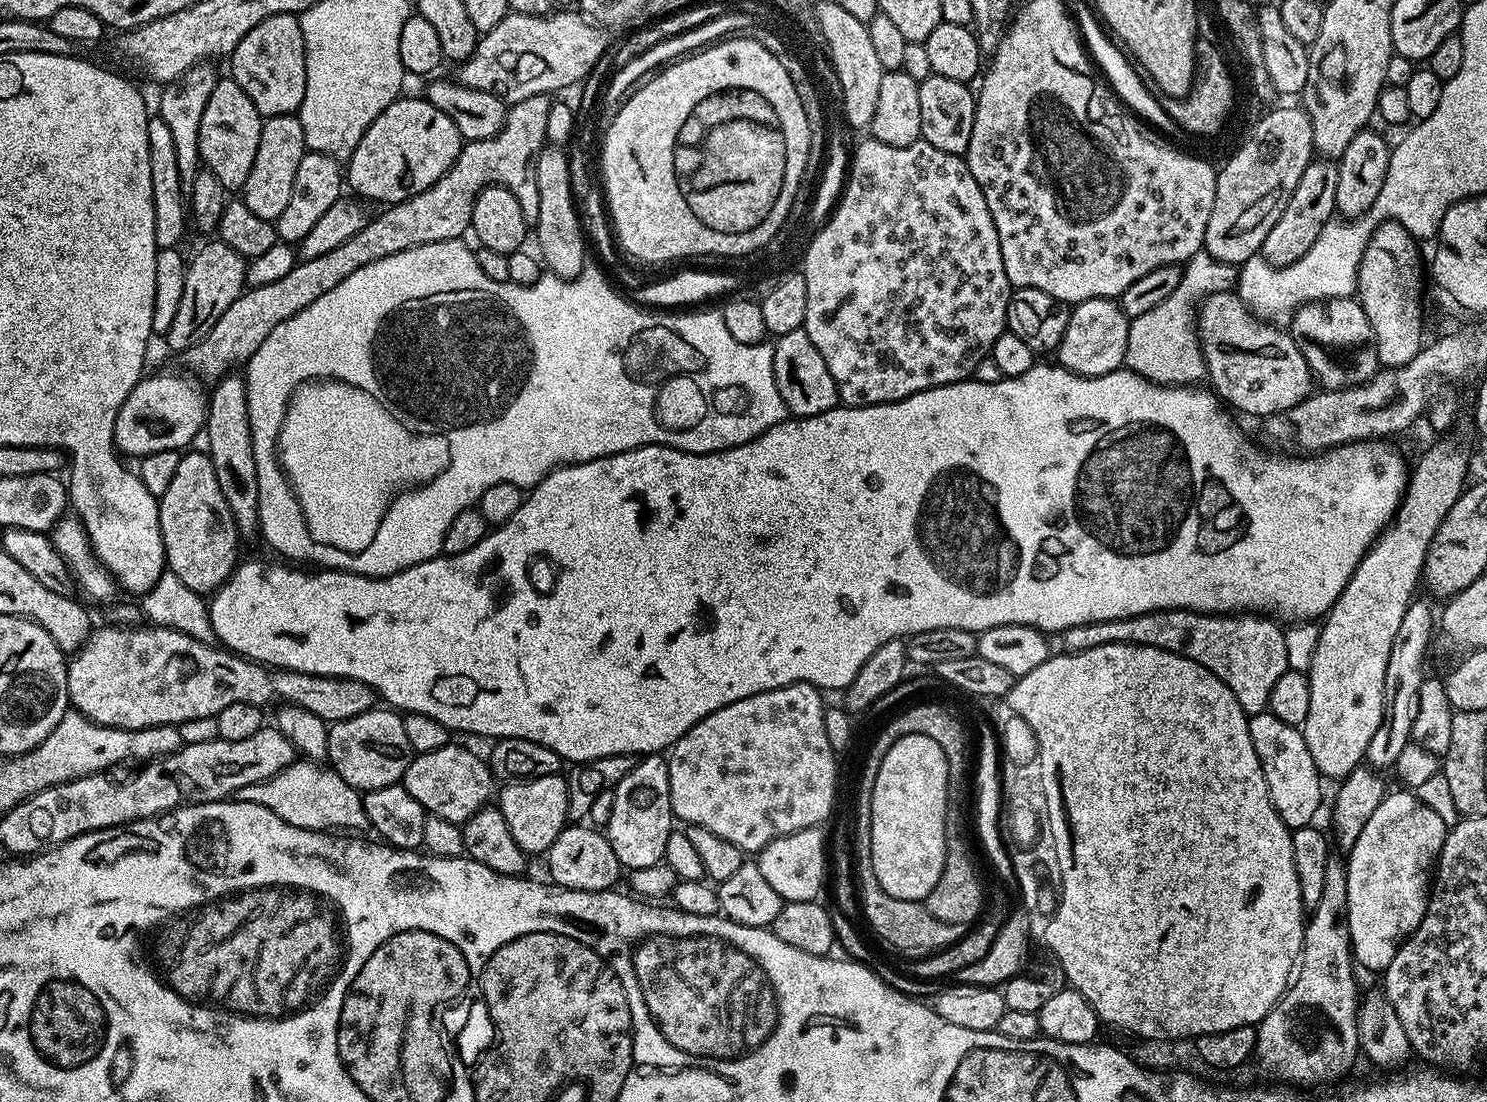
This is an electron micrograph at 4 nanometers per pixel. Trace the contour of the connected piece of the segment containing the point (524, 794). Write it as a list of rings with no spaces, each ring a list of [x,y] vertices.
[[[563,775],[533,776],[531,780],[518,780],[503,785],[498,807],[502,818],[506,818],[506,826],[510,826],[510,834],[514,834],[514,842],[523,852],[529,854],[547,853],[549,846],[558,838],[558,834],[569,823],[568,819],[568,781]]]

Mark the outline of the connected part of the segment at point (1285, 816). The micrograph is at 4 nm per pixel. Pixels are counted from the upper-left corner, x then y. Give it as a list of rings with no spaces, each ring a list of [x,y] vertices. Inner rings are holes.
[[[1269,710],[1262,711],[1257,716],[1249,716],[1248,729],[1254,750],[1258,754],[1258,762],[1262,762],[1262,774],[1266,778],[1274,810],[1278,810],[1282,822],[1289,830],[1309,827],[1320,808],[1322,777],[1314,766],[1314,758],[1310,758],[1310,750],[1306,750],[1303,731],[1282,722],[1281,718]]]

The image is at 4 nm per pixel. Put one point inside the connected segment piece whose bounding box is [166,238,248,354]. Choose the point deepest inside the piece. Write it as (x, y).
(216, 275)

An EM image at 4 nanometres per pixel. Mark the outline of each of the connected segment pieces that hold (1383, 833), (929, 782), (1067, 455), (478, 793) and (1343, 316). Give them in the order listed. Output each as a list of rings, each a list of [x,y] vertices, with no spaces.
[[[1389,791],[1385,795],[1378,810],[1370,814],[1370,822],[1362,826],[1358,842],[1354,842],[1352,851],[1346,856],[1348,929],[1352,939],[1352,955],[1355,963],[1368,966],[1377,974],[1383,973],[1384,969],[1390,966],[1390,962],[1394,962],[1394,954],[1411,936],[1426,914],[1430,899],[1430,877],[1433,875],[1434,865],[1439,861],[1446,835],[1443,818],[1430,805],[1423,804],[1416,797],[1419,795],[1411,791],[1401,791]]]
[[[906,734],[898,738],[898,742],[884,752],[882,766],[878,766],[878,774],[874,778],[870,830],[874,874],[890,898],[924,902],[930,890],[938,886],[938,878],[942,878],[942,866],[946,862],[946,814],[947,762],[942,746],[926,734]]]
[[[1037,362],[1037,363],[1035,363],[1035,364],[1033,364],[1033,365],[1032,365],[1032,368],[1031,368],[1031,369],[1030,369],[1030,370],[1026,370],[1026,374],[1022,374],[1022,375],[1021,375],[1021,376],[1006,376],[1006,377],[1003,377],[1003,378],[995,378],[995,379],[996,379],[996,380],[976,380],[976,379],[977,379],[977,378],[969,378],[969,379],[966,379],[966,380],[960,380],[960,381],[959,381],[959,382],[958,382],[958,383],[957,383],[957,384],[943,384],[943,385],[942,385],[942,386],[938,386],[938,387],[937,387],[937,388],[927,388],[927,389],[926,389],[926,390],[922,390],[922,391],[921,391],[921,392],[915,392],[915,394],[914,394],[914,395],[913,395],[913,396],[907,396],[907,398],[905,398],[905,399],[904,399],[904,400],[895,400],[895,401],[894,401],[894,402],[890,402],[890,403],[889,403],[889,404],[863,404],[863,406],[861,406],[861,407],[860,407],[860,408],[849,408],[849,407],[847,407],[847,406],[837,406],[837,407],[835,407],[835,408],[831,408],[831,409],[830,409],[830,410],[826,410],[826,411],[825,411],[825,412],[823,412],[823,413],[822,413],[822,415],[820,415],[820,416],[805,416],[805,417],[803,417],[803,418],[785,418],[785,420],[783,420],[783,421],[782,421],[782,422],[781,422],[781,423],[780,423],[780,424],[775,424],[775,425],[774,425],[774,426],[770,426],[770,430],[766,430],[766,431],[765,431],[765,432],[764,432],[764,433],[762,433],[762,434],[761,434],[761,436],[760,436],[760,437],[758,437],[758,438],[757,438],[757,439],[756,439],[756,440],[751,440],[751,441],[750,441],[750,442],[746,442],[746,443],[745,443],[745,444],[743,444],[743,445],[742,445],[742,446],[734,446],[734,447],[733,447],[733,448],[727,448],[727,449],[726,449],[726,450],[722,450],[722,451],[721,451],[721,452],[683,452],[683,451],[682,451],[682,450],[678,450],[678,449],[677,449],[677,448],[667,448],[667,447],[666,447],[666,446],[662,446],[662,445],[661,445],[661,444],[647,444],[647,445],[646,445],[646,446],[642,446],[642,447],[641,447],[641,448],[635,448],[635,449],[634,449],[634,450],[626,450],[626,451],[625,451],[625,452],[619,452],[619,453],[618,453],[618,454],[614,454],[614,455],[613,455],[613,456],[607,456],[607,457],[606,457],[606,458],[598,458],[598,459],[597,459],[597,460],[591,460],[591,461],[590,461],[590,462],[586,462],[586,463],[585,463],[585,464],[566,464],[566,465],[563,465],[563,466],[561,466],[561,467],[559,467],[559,468],[555,468],[555,470],[554,470],[554,471],[553,471],[553,472],[549,472],[549,473],[548,473],[548,476],[547,476],[547,477],[546,477],[546,478],[545,478],[545,479],[544,479],[544,480],[543,480],[543,482],[542,482],[542,483],[540,483],[540,484],[537,484],[537,485],[536,485],[536,487],[535,487],[535,488],[533,488],[533,489],[531,489],[531,491],[529,491],[529,492],[528,492],[528,493],[527,493],[527,495],[525,495],[525,497],[524,497],[524,504],[523,504],[523,505],[522,505],[522,506],[518,506],[518,511],[516,511],[516,513],[514,513],[514,518],[510,518],[510,519],[509,519],[509,520],[508,520],[508,521],[506,521],[506,523],[505,523],[505,524],[502,524],[502,525],[499,525],[499,526],[496,526],[496,527],[493,527],[493,528],[492,528],[492,529],[491,529],[491,531],[489,531],[489,533],[488,533],[488,535],[486,535],[486,536],[484,536],[484,537],[483,537],[483,538],[482,538],[482,542],[478,542],[478,546],[470,546],[470,550],[466,550],[466,554],[454,554],[454,555],[453,555],[453,556],[445,556],[445,555],[443,555],[443,554],[441,554],[441,555],[438,555],[438,556],[435,556],[435,557],[434,557],[434,559],[433,559],[433,560],[427,560],[427,561],[426,561],[426,562],[418,562],[418,566],[410,566],[410,567],[409,567],[409,568],[407,568],[407,569],[406,569],[406,570],[402,570],[402,571],[401,571],[401,572],[399,572],[399,573],[398,573],[398,574],[390,574],[390,575],[389,575],[389,576],[363,576],[363,575],[362,575],[362,574],[354,574],[354,573],[353,573],[353,572],[338,572],[338,571],[335,571],[335,570],[305,570],[305,569],[304,569],[304,568],[303,568],[303,567],[300,567],[300,566],[289,566],[289,565],[288,565],[288,564],[287,564],[287,563],[284,563],[284,564],[285,564],[285,565],[284,565],[284,564],[271,564],[271,562],[270,562],[270,561],[268,561],[268,560],[244,560],[244,559],[241,559],[241,560],[240,560],[240,561],[239,561],[239,563],[237,563],[237,565],[236,565],[236,569],[235,569],[235,570],[234,570],[234,571],[233,571],[233,572],[232,572],[232,576],[231,576],[231,577],[230,577],[230,578],[229,578],[229,579],[228,579],[228,581],[227,581],[227,582],[226,582],[226,583],[224,583],[224,585],[222,585],[222,587],[221,587],[221,588],[217,588],[217,589],[216,589],[216,591],[215,591],[215,593],[214,593],[214,595],[213,595],[213,596],[212,596],[212,597],[211,597],[211,600],[210,600],[210,603],[209,603],[209,604],[208,604],[208,613],[209,613],[209,614],[210,614],[210,622],[211,622],[211,623],[212,623],[212,630],[213,630],[213,633],[214,633],[214,636],[215,636],[215,639],[216,639],[216,640],[217,640],[217,641],[219,641],[219,643],[220,643],[220,644],[221,644],[221,645],[223,645],[223,647],[224,647],[224,648],[225,648],[225,649],[227,649],[227,651],[229,651],[229,652],[235,652],[235,653],[236,653],[236,655],[238,655],[238,656],[242,656],[242,657],[245,657],[245,658],[247,658],[247,659],[250,659],[250,660],[255,660],[255,661],[256,661],[256,663],[258,663],[258,664],[263,664],[263,665],[265,665],[265,666],[271,666],[271,667],[272,667],[272,668],[273,668],[273,669],[276,669],[276,670],[287,670],[287,671],[289,671],[289,672],[301,672],[301,673],[302,673],[302,674],[314,674],[314,675],[315,675],[315,676],[333,676],[333,677],[334,677],[334,678],[346,678],[346,679],[347,679],[347,680],[353,680],[353,681],[354,681],[354,682],[362,682],[362,683],[363,683],[363,684],[365,684],[365,685],[366,685],[366,686],[370,686],[370,687],[371,687],[371,688],[372,688],[372,690],[373,690],[373,692],[375,692],[375,693],[377,693],[377,694],[378,694],[378,696],[379,696],[379,699],[380,699],[380,700],[381,700],[381,701],[383,701],[383,703],[384,703],[384,704],[385,704],[385,705],[388,705],[388,706],[391,706],[391,707],[392,707],[392,708],[393,708],[393,709],[396,709],[396,710],[399,710],[399,711],[400,711],[400,712],[401,712],[401,713],[404,713],[404,714],[407,714],[407,713],[409,713],[409,712],[421,712],[421,713],[422,713],[422,714],[426,714],[426,718],[434,718],[434,722],[442,722],[442,726],[446,726],[446,727],[447,727],[447,728],[448,728],[448,729],[449,729],[449,730],[451,730],[451,731],[452,731],[452,732],[453,732],[453,733],[456,733],[456,732],[473,732],[473,734],[474,734],[474,735],[476,735],[476,736],[492,736],[492,737],[491,737],[491,738],[503,738],[503,737],[506,737],[506,736],[509,736],[509,737],[510,737],[510,738],[526,738],[526,739],[527,739],[527,740],[529,740],[529,741],[530,741],[530,742],[538,742],[538,743],[539,743],[539,744],[541,744],[541,745],[542,745],[542,746],[546,746],[546,747],[547,747],[547,748],[549,748],[549,749],[550,749],[550,750],[554,750],[554,751],[555,751],[555,752],[557,752],[557,753],[558,753],[558,754],[559,754],[559,756],[560,756],[560,759],[561,759],[561,761],[564,761],[564,762],[568,762],[568,760],[572,760],[572,761],[571,761],[571,762],[575,762],[575,763],[576,763],[576,764],[584,764],[584,763],[585,763],[585,762],[586,762],[586,761],[588,761],[588,760],[593,760],[593,759],[594,759],[594,758],[606,758],[606,757],[607,757],[607,756],[613,756],[613,755],[614,755],[614,754],[626,754],[626,755],[627,755],[627,756],[636,756],[636,755],[637,755],[637,754],[660,754],[660,753],[663,753],[663,752],[664,752],[664,751],[665,751],[665,750],[668,750],[668,749],[671,749],[671,747],[672,747],[672,745],[673,745],[673,744],[676,744],[676,743],[678,743],[678,742],[679,742],[679,741],[680,741],[680,740],[681,740],[681,738],[682,738],[682,737],[684,737],[684,736],[685,736],[685,734],[686,734],[686,733],[687,733],[687,732],[689,732],[689,730],[690,730],[690,729],[691,729],[691,728],[692,728],[692,727],[693,727],[693,726],[695,726],[695,725],[696,725],[696,724],[697,724],[697,722],[699,722],[699,720],[701,720],[701,719],[702,719],[702,718],[706,718],[706,717],[707,717],[707,716],[708,716],[708,715],[710,715],[710,714],[711,714],[711,712],[713,712],[713,711],[714,711],[714,710],[722,710],[722,706],[730,706],[730,702],[738,702],[738,701],[739,701],[739,700],[741,700],[741,699],[742,699],[742,698],[750,698],[750,697],[751,697],[751,696],[753,696],[753,695],[754,695],[754,694],[762,694],[762,693],[763,693],[763,692],[769,692],[769,691],[770,691],[770,690],[778,690],[778,689],[779,689],[779,688],[785,688],[785,687],[786,687],[786,686],[790,686],[790,685],[791,685],[791,684],[798,684],[798,683],[801,683],[801,684],[812,684],[812,685],[813,685],[813,686],[814,686],[814,687],[815,687],[815,688],[818,688],[818,689],[821,689],[821,690],[827,690],[827,688],[837,688],[837,690],[843,690],[843,689],[846,689],[846,688],[848,688],[848,687],[849,687],[849,686],[850,686],[850,682],[854,682],[854,678],[858,678],[858,670],[862,670],[862,666],[863,666],[863,665],[864,665],[864,664],[865,664],[865,662],[867,662],[867,661],[868,661],[868,659],[869,659],[869,658],[871,658],[871,656],[872,656],[872,655],[873,655],[873,654],[874,654],[874,650],[878,650],[878,646],[882,646],[882,645],[883,645],[883,644],[885,644],[885,643],[886,643],[886,642],[890,642],[890,641],[891,641],[891,640],[898,640],[898,639],[901,639],[901,638],[907,638],[907,637],[909,637],[909,636],[913,636],[913,635],[914,635],[914,634],[918,634],[918,633],[919,633],[919,632],[925,632],[925,631],[926,631],[926,630],[966,630],[966,631],[967,631],[967,632],[974,632],[974,633],[977,633],[977,634],[979,634],[979,633],[982,633],[982,632],[985,632],[985,631],[986,631],[986,630],[990,630],[990,629],[991,629],[991,628],[993,628],[993,627],[994,627],[994,626],[1026,626],[1026,627],[1027,627],[1027,628],[1037,628],[1037,630],[1038,630],[1038,631],[1040,631],[1040,632],[1042,632],[1042,633],[1045,633],[1045,634],[1053,634],[1053,633],[1052,633],[1052,632],[1056,632],[1056,634],[1062,634],[1062,633],[1064,633],[1064,631],[1065,631],[1065,630],[1066,630],[1066,629],[1068,629],[1068,628],[1069,628],[1069,627],[1070,627],[1070,626],[1078,626],[1078,625],[1079,625],[1079,624],[1089,624],[1089,623],[1090,623],[1090,622],[1110,622],[1110,621],[1111,621],[1111,620],[1117,620],[1117,619],[1118,619],[1118,618],[1130,618],[1130,617],[1131,617],[1131,616],[1137,616],[1137,615],[1138,615],[1138,614],[1146,614],[1146,613],[1147,613],[1147,612],[1161,612],[1161,611],[1162,611],[1162,610],[1170,610],[1170,609],[1171,609],[1171,608],[1181,608],[1181,609],[1182,609],[1182,610],[1190,610],[1190,611],[1191,611],[1191,612],[1207,612],[1207,613],[1209,613],[1209,614],[1275,614],[1275,615],[1276,615],[1276,616],[1277,616],[1277,617],[1279,617],[1279,619],[1280,619],[1280,620],[1281,620],[1281,621],[1284,621],[1284,620],[1288,620],[1288,621],[1287,621],[1287,622],[1312,622],[1312,621],[1315,621],[1315,620],[1316,620],[1316,619],[1317,619],[1317,618],[1320,618],[1320,617],[1323,617],[1323,616],[1324,616],[1324,615],[1325,615],[1325,614],[1326,614],[1326,613],[1328,613],[1328,611],[1329,611],[1329,610],[1330,610],[1330,609],[1332,609],[1332,607],[1333,607],[1333,606],[1334,606],[1334,602],[1338,602],[1338,598],[1339,598],[1339,597],[1340,597],[1340,595],[1341,595],[1341,594],[1342,594],[1342,590],[1346,590],[1346,586],[1347,586],[1347,585],[1348,585],[1348,583],[1349,583],[1349,582],[1350,582],[1350,578],[1351,578],[1351,577],[1352,577],[1352,575],[1353,575],[1353,574],[1354,574],[1354,573],[1355,573],[1355,572],[1356,572],[1356,568],[1357,568],[1357,567],[1358,567],[1358,565],[1360,565],[1360,563],[1361,563],[1361,562],[1362,562],[1362,558],[1363,558],[1363,557],[1364,557],[1364,555],[1366,555],[1366,554],[1367,554],[1367,553],[1368,553],[1368,549],[1369,549],[1369,548],[1371,548],[1371,547],[1372,547],[1372,545],[1373,545],[1373,544],[1375,544],[1375,543],[1376,543],[1376,541],[1377,541],[1377,539],[1378,539],[1378,537],[1379,537],[1379,535],[1380,535],[1380,533],[1381,533],[1381,532],[1383,532],[1383,531],[1384,531],[1384,529],[1385,529],[1385,528],[1387,528],[1387,527],[1388,527],[1388,525],[1389,525],[1389,524],[1391,524],[1391,523],[1392,523],[1392,521],[1393,521],[1393,519],[1394,519],[1394,517],[1395,517],[1395,515],[1396,515],[1396,513],[1397,513],[1397,511],[1398,511],[1398,509],[1399,509],[1399,506],[1400,506],[1400,502],[1401,502],[1401,500],[1403,500],[1403,499],[1404,499],[1404,490],[1405,490],[1405,488],[1407,488],[1407,486],[1408,486],[1408,477],[1409,477],[1409,475],[1410,475],[1410,468],[1409,468],[1409,465],[1407,465],[1407,466],[1406,466],[1406,465],[1404,465],[1404,460],[1403,460],[1403,458],[1402,458],[1402,457],[1400,457],[1400,456],[1399,456],[1399,454],[1398,454],[1398,453],[1396,453],[1396,452],[1395,452],[1395,450],[1394,450],[1394,449],[1392,449],[1392,448],[1387,448],[1387,446],[1386,446],[1386,445],[1384,445],[1384,444],[1386,444],[1386,443],[1384,443],[1384,442],[1355,442],[1355,443],[1347,443],[1347,444],[1342,444],[1342,445],[1340,445],[1340,447],[1334,447],[1334,448],[1332,448],[1332,449],[1331,449],[1331,450],[1325,450],[1325,451],[1317,451],[1317,452],[1316,452],[1316,453],[1315,453],[1315,454],[1298,454],[1298,455],[1300,455],[1300,456],[1264,456],[1264,452],[1263,452],[1263,450],[1264,450],[1264,451],[1265,451],[1265,449],[1264,449],[1264,448],[1263,448],[1263,447],[1260,447],[1260,448],[1261,448],[1261,449],[1260,449],[1260,448],[1255,448],[1255,446],[1254,446],[1254,445],[1252,445],[1252,444],[1244,444],[1244,436],[1243,436],[1243,434],[1242,434],[1242,433],[1240,433],[1240,432],[1239,432],[1239,430],[1238,430],[1238,429],[1236,429],[1236,428],[1232,428],[1232,420],[1231,420],[1231,418],[1230,418],[1230,417],[1228,417],[1228,412],[1229,412],[1229,409],[1228,409],[1228,408],[1227,408],[1227,407],[1225,407],[1225,405],[1224,405],[1224,404],[1223,404],[1223,403],[1221,403],[1221,401],[1220,401],[1220,400],[1219,400],[1219,399],[1218,399],[1218,397],[1217,397],[1217,395],[1216,395],[1216,393],[1215,393],[1215,391],[1212,391],[1212,390],[1209,390],[1209,389],[1208,389],[1208,388],[1207,388],[1207,387],[1205,387],[1205,388],[1206,388],[1206,389],[1204,389],[1204,388],[1200,388],[1200,387],[1204,387],[1204,386],[1165,386],[1165,385],[1162,385],[1162,384],[1153,384],[1153,383],[1152,383],[1152,381],[1150,381],[1150,380],[1147,380],[1147,379],[1146,379],[1146,378],[1142,378],[1142,377],[1141,377],[1141,376],[1139,376],[1139,374],[1137,374],[1137,373],[1136,373],[1136,372],[1132,372],[1132,371],[1130,371],[1130,369],[1129,369],[1129,368],[1128,368],[1128,367],[1127,367],[1127,366],[1125,366],[1125,367],[1123,367],[1123,368],[1119,368],[1119,369],[1118,369],[1118,370],[1114,370],[1114,371],[1113,371],[1113,372],[1111,372],[1111,373],[1110,373],[1110,374],[1102,374],[1102,375],[1101,375],[1101,376],[1079,376],[1079,375],[1078,375],[1078,374],[1077,374],[1077,373],[1076,373],[1076,372],[1072,372],[1072,371],[1071,371],[1071,370],[1070,370],[1070,369],[1069,369],[1069,368],[1062,368],[1062,367],[1060,367],[1060,365],[1059,365],[1059,363],[1056,363],[1056,362],[1051,362],[1051,363],[1052,363],[1052,364],[1043,364],[1043,362]]]
[[[450,742],[442,750],[413,755],[402,779],[403,786],[418,798],[425,813],[446,818],[446,822],[464,825],[476,811],[489,803],[494,777],[491,768],[468,748]]]
[[[1339,296],[1333,300],[1315,300],[1309,304],[1301,304],[1292,316],[1290,325],[1292,337],[1300,345],[1302,354],[1308,363],[1308,371],[1325,389],[1354,387],[1366,383],[1378,371],[1376,350],[1370,321],[1360,301],[1356,298]]]

